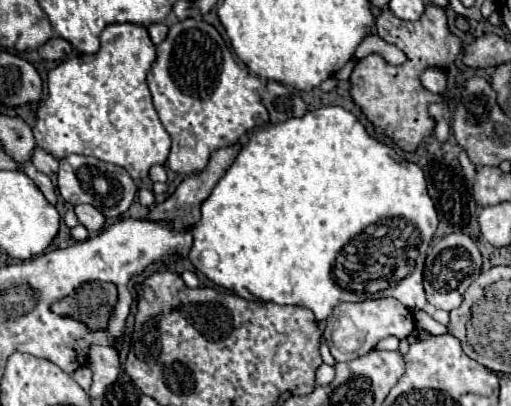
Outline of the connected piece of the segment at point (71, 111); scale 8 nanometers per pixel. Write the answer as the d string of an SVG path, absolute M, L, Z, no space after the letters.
M112 23L100 35L100 51L94 55L72 57L48 73L48 99L40 103L34 137L38 147L52 151L58 159L70 153L92 155L102 161L124 167L134 181L148 177L148 169L156 163L164 165L170 151L170 135L152 107L146 75L156 59L156 45L148 29L136 23Z

